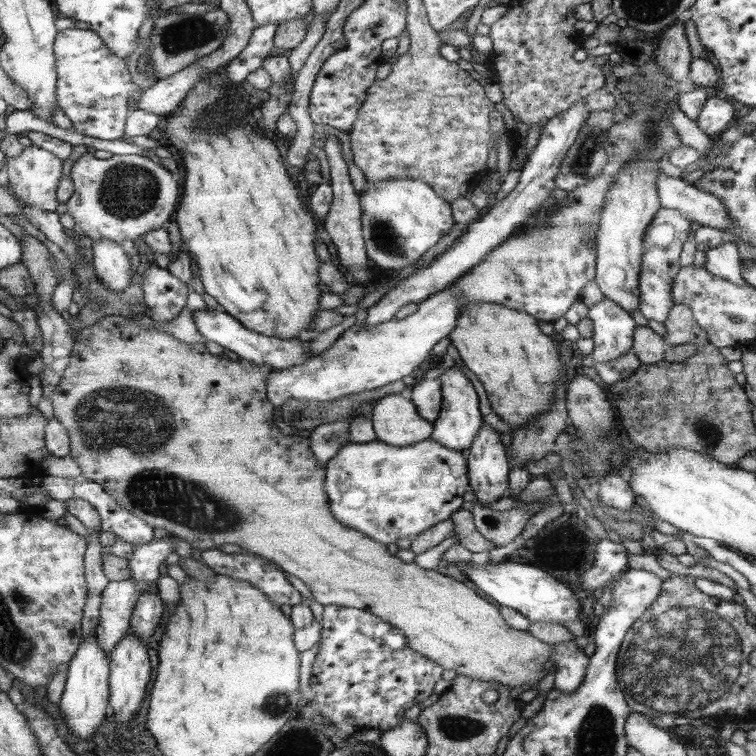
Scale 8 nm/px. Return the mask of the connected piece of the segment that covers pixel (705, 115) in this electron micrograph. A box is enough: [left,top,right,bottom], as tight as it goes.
[695,95,736,137]

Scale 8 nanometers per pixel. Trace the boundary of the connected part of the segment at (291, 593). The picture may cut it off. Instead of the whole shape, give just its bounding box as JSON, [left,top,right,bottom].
[202,549,304,608]

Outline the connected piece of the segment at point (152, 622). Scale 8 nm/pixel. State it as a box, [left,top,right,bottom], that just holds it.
[130,589,166,644]

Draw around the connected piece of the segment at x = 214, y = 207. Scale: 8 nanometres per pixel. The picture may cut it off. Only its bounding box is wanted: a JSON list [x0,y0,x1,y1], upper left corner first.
[164,73,322,340]

